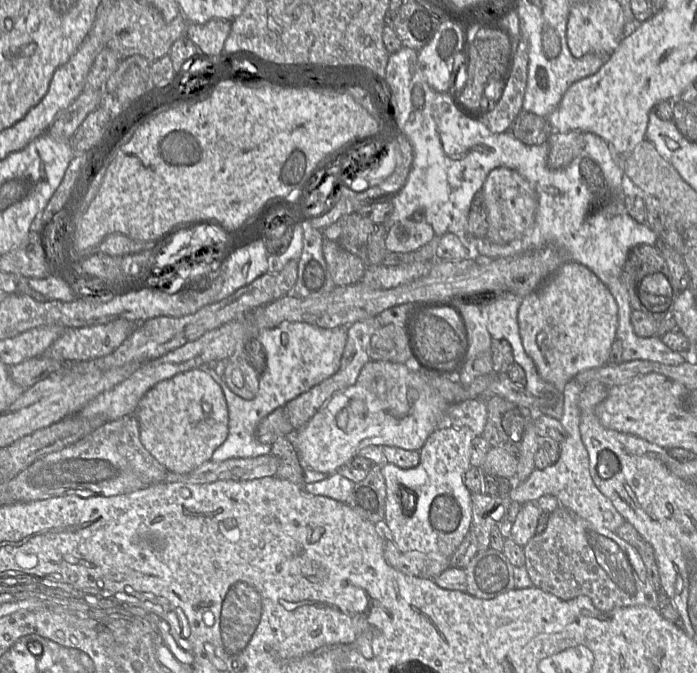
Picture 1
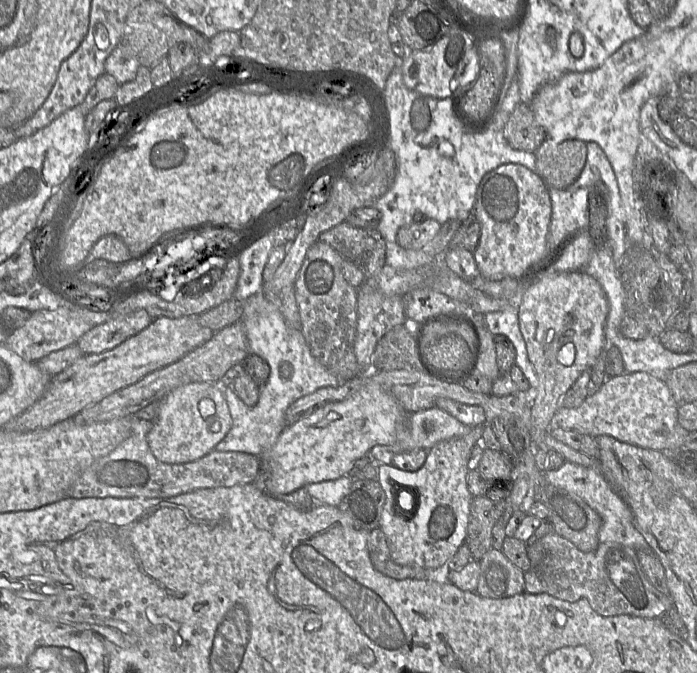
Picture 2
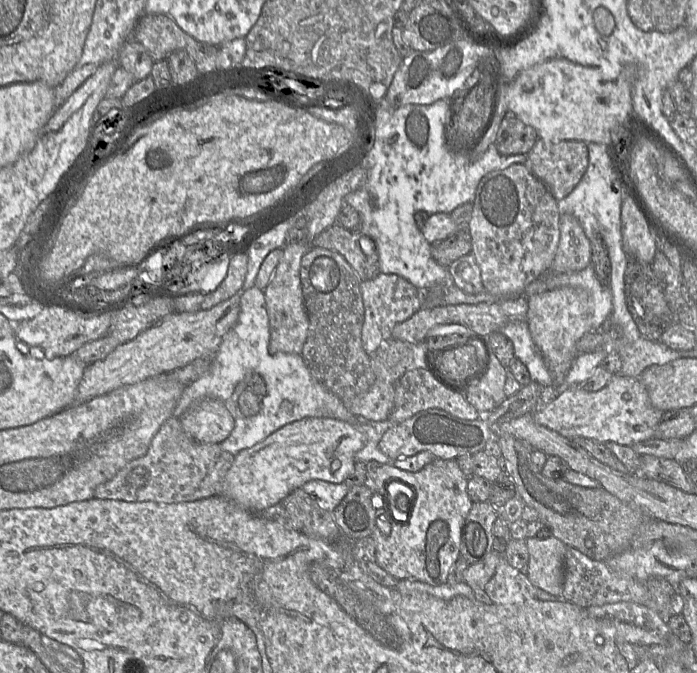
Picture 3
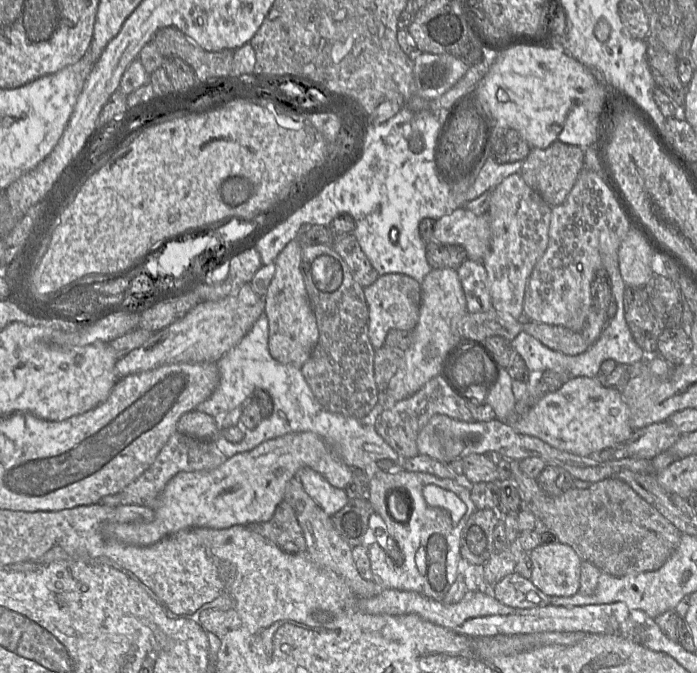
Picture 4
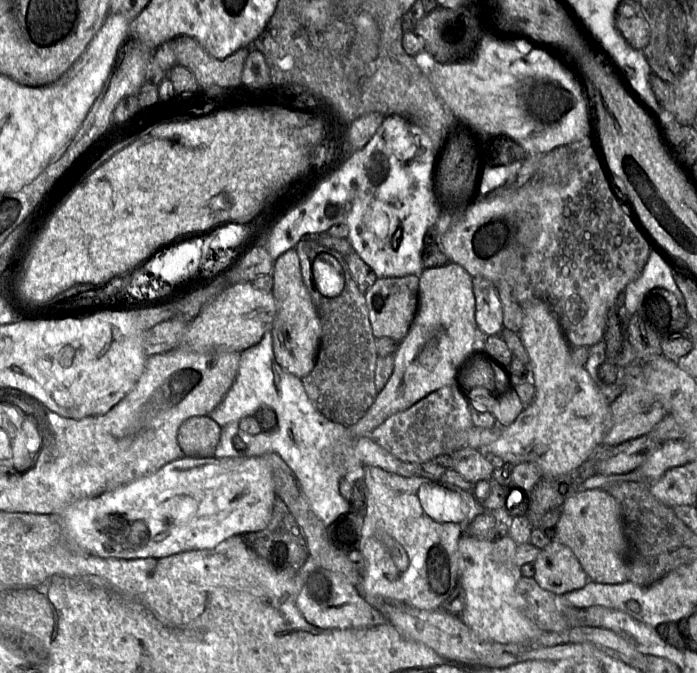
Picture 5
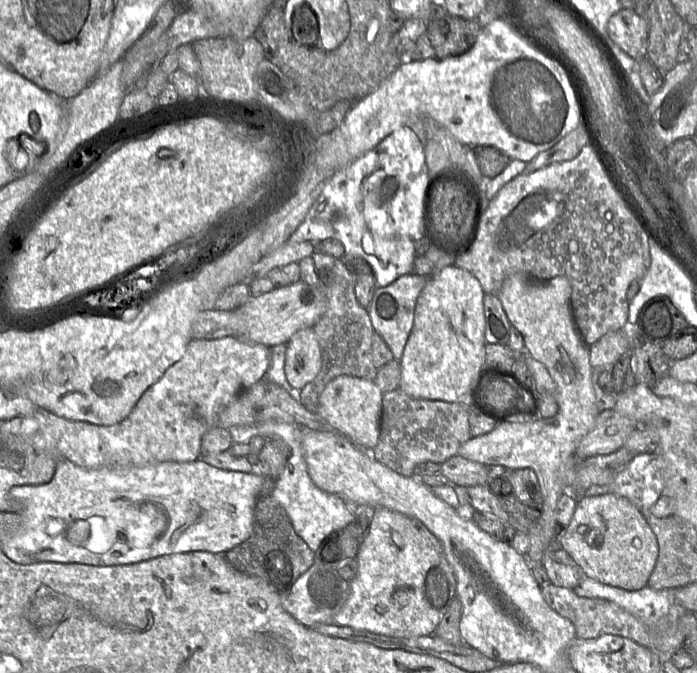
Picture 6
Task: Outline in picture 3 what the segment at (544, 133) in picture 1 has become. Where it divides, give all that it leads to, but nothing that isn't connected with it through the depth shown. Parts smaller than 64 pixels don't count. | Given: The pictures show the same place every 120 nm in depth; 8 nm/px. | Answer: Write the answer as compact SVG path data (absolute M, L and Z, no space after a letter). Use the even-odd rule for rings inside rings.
M508 111L497 131L494 145L502 155L528 154L538 139L533 127Z

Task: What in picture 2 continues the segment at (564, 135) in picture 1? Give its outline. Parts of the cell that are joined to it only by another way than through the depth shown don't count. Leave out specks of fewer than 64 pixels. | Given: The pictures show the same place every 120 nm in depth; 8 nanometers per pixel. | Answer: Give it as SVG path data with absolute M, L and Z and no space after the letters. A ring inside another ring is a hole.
M547 138L535 151L536 173L543 179L547 187L566 189L579 177L587 160L587 143L578 139L567 139L556 142Z

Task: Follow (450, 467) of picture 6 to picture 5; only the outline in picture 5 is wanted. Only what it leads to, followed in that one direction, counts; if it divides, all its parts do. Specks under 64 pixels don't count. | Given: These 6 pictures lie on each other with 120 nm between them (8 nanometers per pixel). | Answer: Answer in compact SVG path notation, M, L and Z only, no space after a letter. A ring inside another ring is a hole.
M463 448L452 454L453 469L471 483L492 479L493 465L478 449Z

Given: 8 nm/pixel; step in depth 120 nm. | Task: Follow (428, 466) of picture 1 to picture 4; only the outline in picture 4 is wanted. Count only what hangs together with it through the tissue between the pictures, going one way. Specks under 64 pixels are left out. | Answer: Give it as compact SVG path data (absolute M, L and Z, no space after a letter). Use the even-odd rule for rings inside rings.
M378 471L369 481L367 499L373 512L365 545L375 583L380 588L412 591L442 601L458 574L464 571L460 536L468 518L477 510L470 497L469 485L462 480L439 478L424 472Z

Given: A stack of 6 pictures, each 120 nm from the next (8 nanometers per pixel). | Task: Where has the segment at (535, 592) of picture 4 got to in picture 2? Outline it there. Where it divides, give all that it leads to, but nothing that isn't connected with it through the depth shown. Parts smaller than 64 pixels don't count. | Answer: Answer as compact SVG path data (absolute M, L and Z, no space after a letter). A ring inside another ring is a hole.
M491 548L480 560L476 592L485 598L506 598L525 592L524 572L505 556Z

